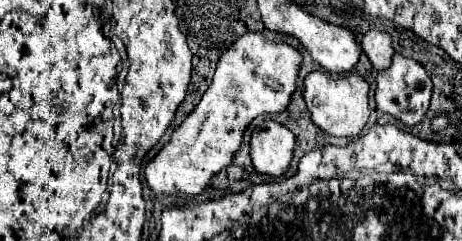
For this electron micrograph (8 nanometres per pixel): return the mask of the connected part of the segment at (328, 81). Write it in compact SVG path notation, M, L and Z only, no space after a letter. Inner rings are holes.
M311 72L303 80L303 98L311 120L331 136L355 138L365 128L369 118L369 84L359 74L333 76L329 72Z

